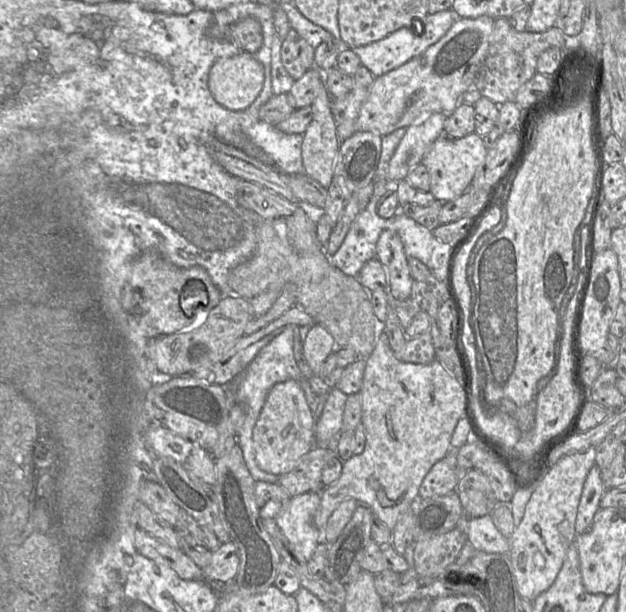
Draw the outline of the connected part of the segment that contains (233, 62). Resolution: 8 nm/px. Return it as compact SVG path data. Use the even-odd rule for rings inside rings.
M247 52L230 54L217 60L207 73L207 88L211 98L218 106L232 112L247 109L260 94L263 83L263 65Z

